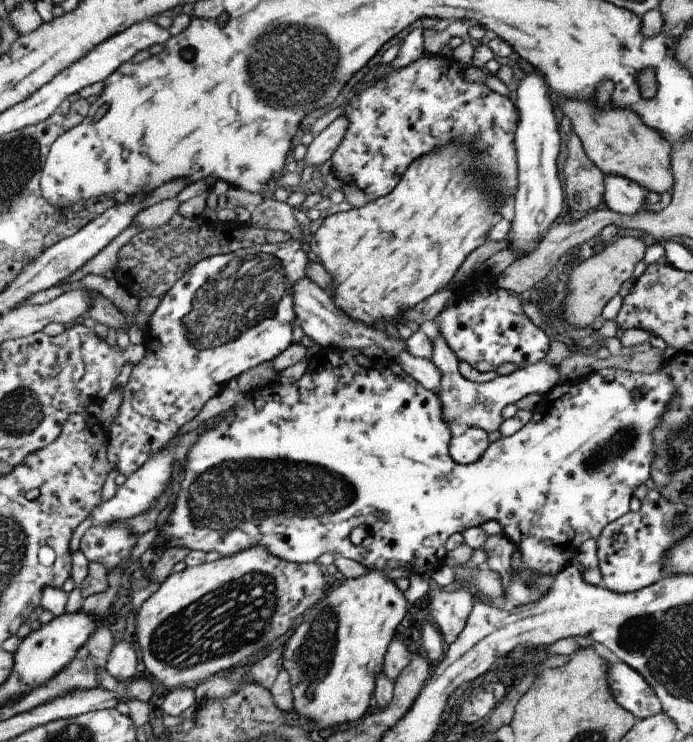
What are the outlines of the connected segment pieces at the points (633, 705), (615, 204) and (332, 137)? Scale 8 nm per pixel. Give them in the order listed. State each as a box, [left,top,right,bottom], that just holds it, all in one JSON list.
[[608,662,663,720],[603,174,646,215],[305,113,350,168]]

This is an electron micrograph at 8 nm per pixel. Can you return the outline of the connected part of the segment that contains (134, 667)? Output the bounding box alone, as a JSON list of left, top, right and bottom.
[105,640,143,682]

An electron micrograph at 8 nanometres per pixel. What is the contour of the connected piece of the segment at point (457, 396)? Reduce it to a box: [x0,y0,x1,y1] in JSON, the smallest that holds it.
[434,333,562,433]

